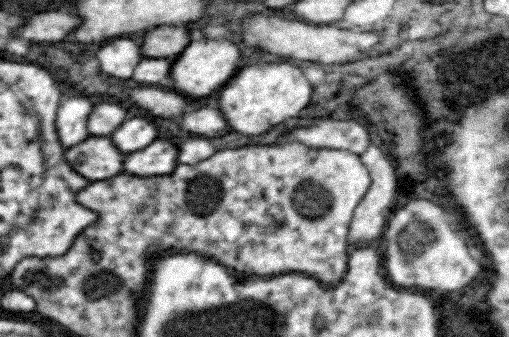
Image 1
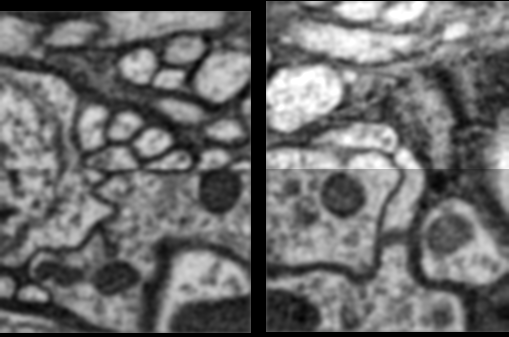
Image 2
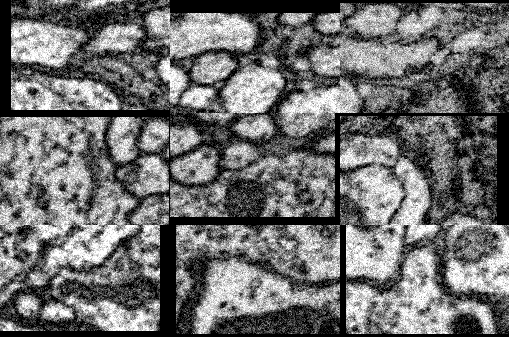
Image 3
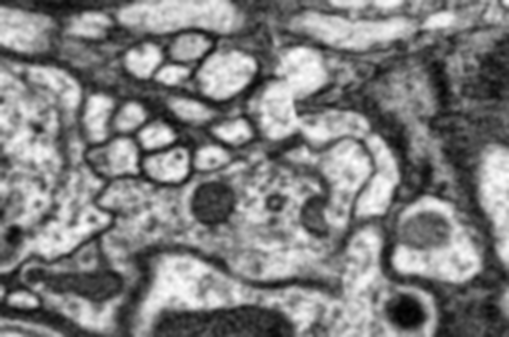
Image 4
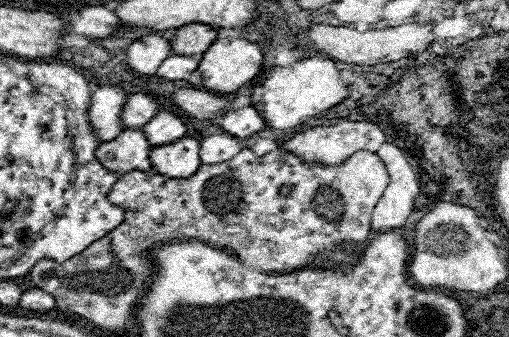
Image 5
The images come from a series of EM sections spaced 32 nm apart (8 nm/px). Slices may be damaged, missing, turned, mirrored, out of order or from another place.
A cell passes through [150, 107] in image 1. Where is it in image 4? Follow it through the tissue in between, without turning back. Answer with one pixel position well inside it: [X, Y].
[193, 113]

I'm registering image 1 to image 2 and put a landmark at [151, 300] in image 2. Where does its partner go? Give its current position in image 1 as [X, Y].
[136, 306]

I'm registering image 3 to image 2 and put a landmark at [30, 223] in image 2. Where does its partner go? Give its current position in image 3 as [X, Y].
[52, 240]

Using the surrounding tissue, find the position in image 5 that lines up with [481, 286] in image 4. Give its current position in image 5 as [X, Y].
[502, 292]

